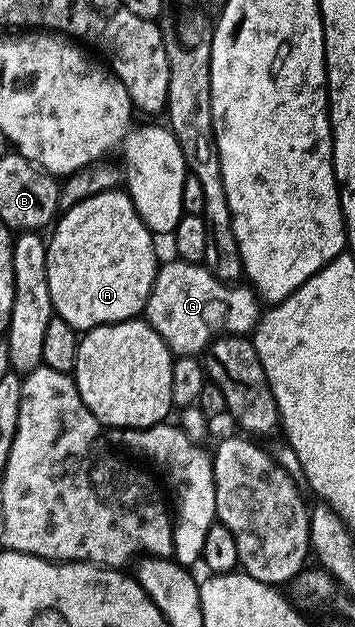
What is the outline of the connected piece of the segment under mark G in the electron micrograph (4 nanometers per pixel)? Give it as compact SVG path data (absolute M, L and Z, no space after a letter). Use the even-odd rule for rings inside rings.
M175 261L157 269L142 315L173 355L200 356L211 347L213 338L251 335L262 313L262 303L251 286L218 280L199 262Z

